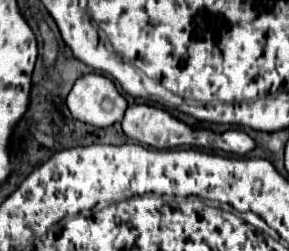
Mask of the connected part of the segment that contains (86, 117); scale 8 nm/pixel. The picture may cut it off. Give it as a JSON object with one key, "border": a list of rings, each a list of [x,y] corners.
{"border":[[[88,73],[74,83],[68,95],[68,109],[74,119],[104,129],[122,121],[128,103],[108,77]]]}

